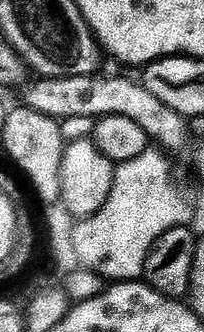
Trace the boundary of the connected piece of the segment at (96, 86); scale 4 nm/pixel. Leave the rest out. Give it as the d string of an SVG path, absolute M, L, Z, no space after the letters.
M100 73L87 76L53 76L37 83L25 94L24 105L47 116L64 120L66 118L87 118L100 120L111 116L127 116L127 120L135 120L139 128L147 132L149 138L157 142L162 151L177 150L185 142L187 122L182 114L175 112L159 96L151 96L149 89L140 81L132 82L129 78L101 78Z

